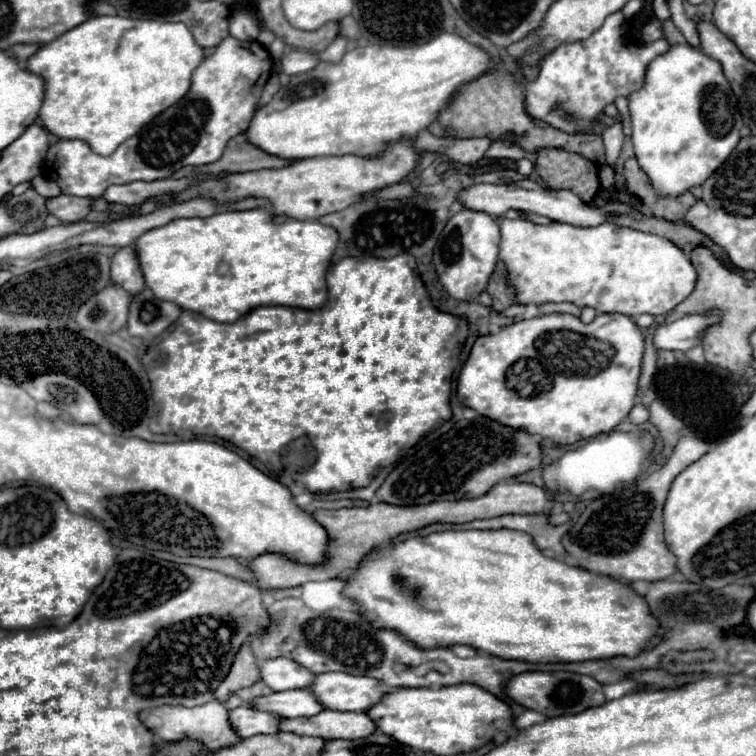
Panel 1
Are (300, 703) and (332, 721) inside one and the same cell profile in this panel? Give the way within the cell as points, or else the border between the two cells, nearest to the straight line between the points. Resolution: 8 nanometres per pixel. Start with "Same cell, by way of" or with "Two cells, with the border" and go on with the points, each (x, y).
Two cells, with the border (281, 718), (292, 719), (301, 717), (312, 717), (314, 716), (314, 714), (319, 714), (320, 712), (322, 712), (322, 710), (325, 709)

